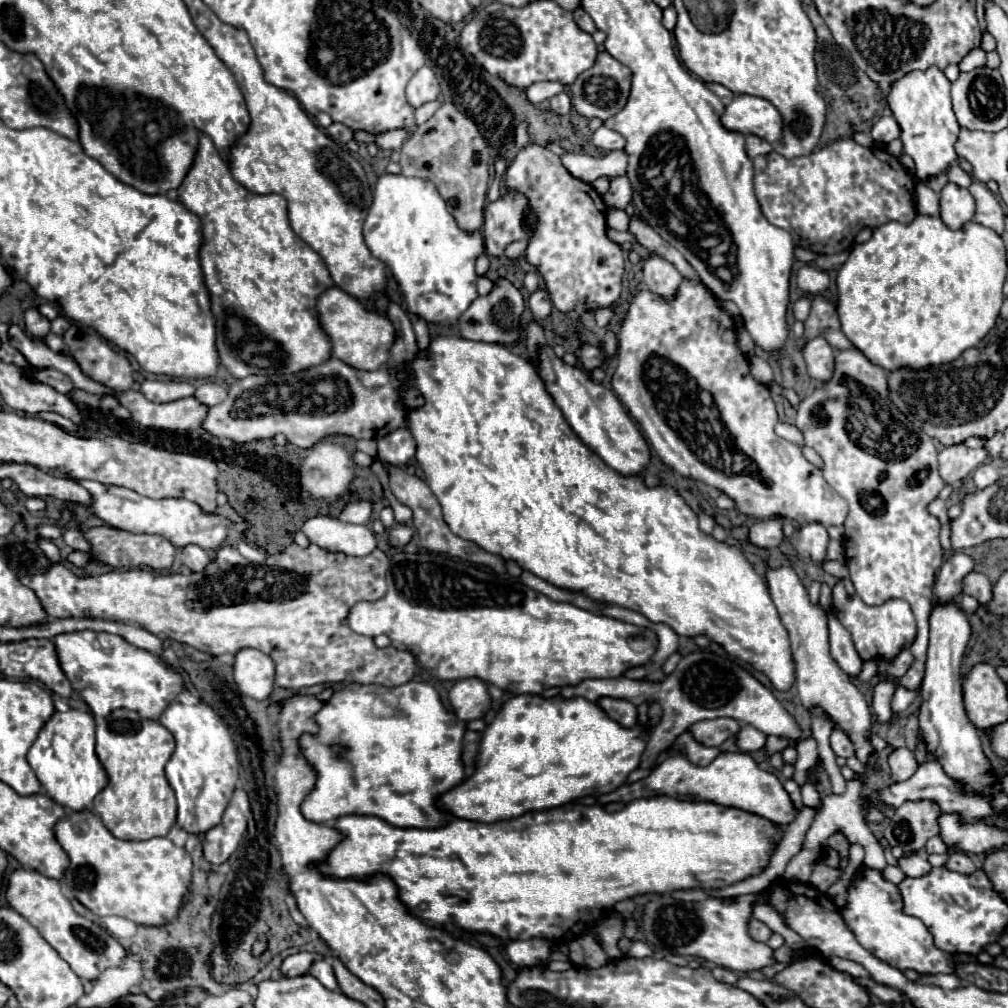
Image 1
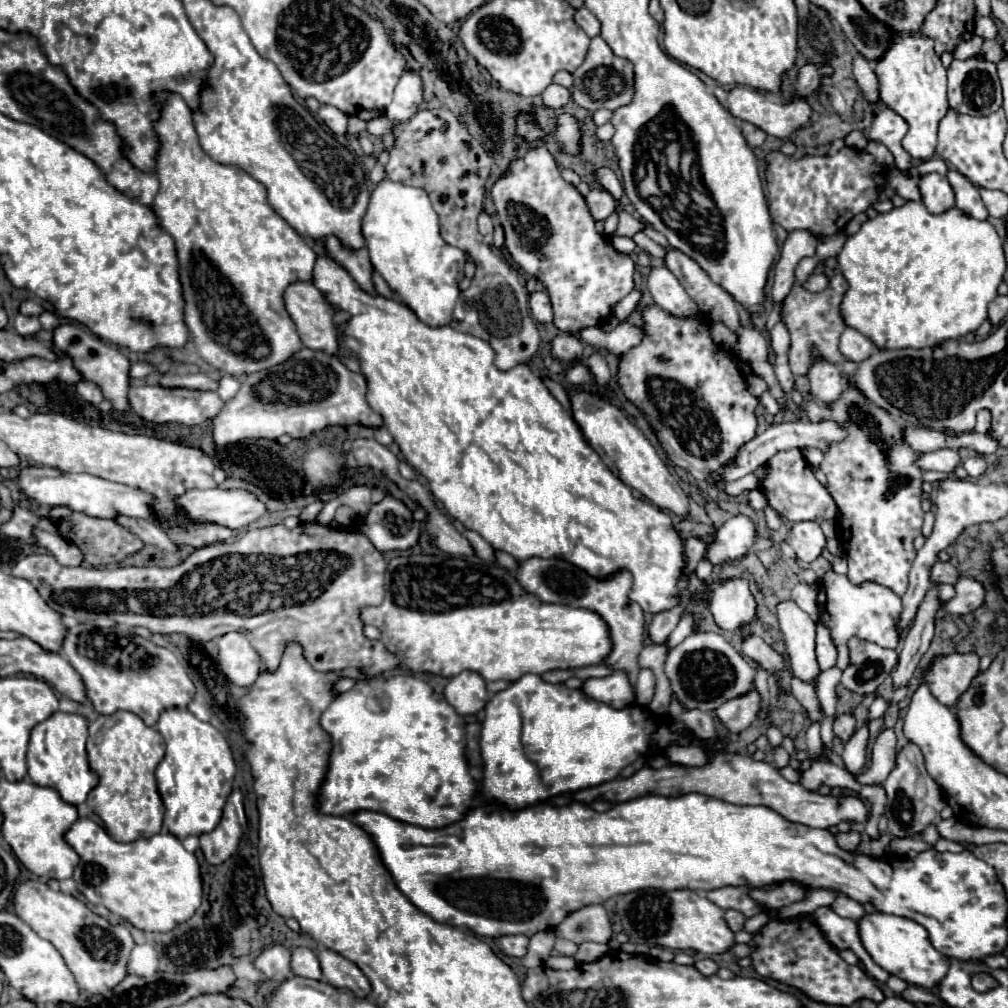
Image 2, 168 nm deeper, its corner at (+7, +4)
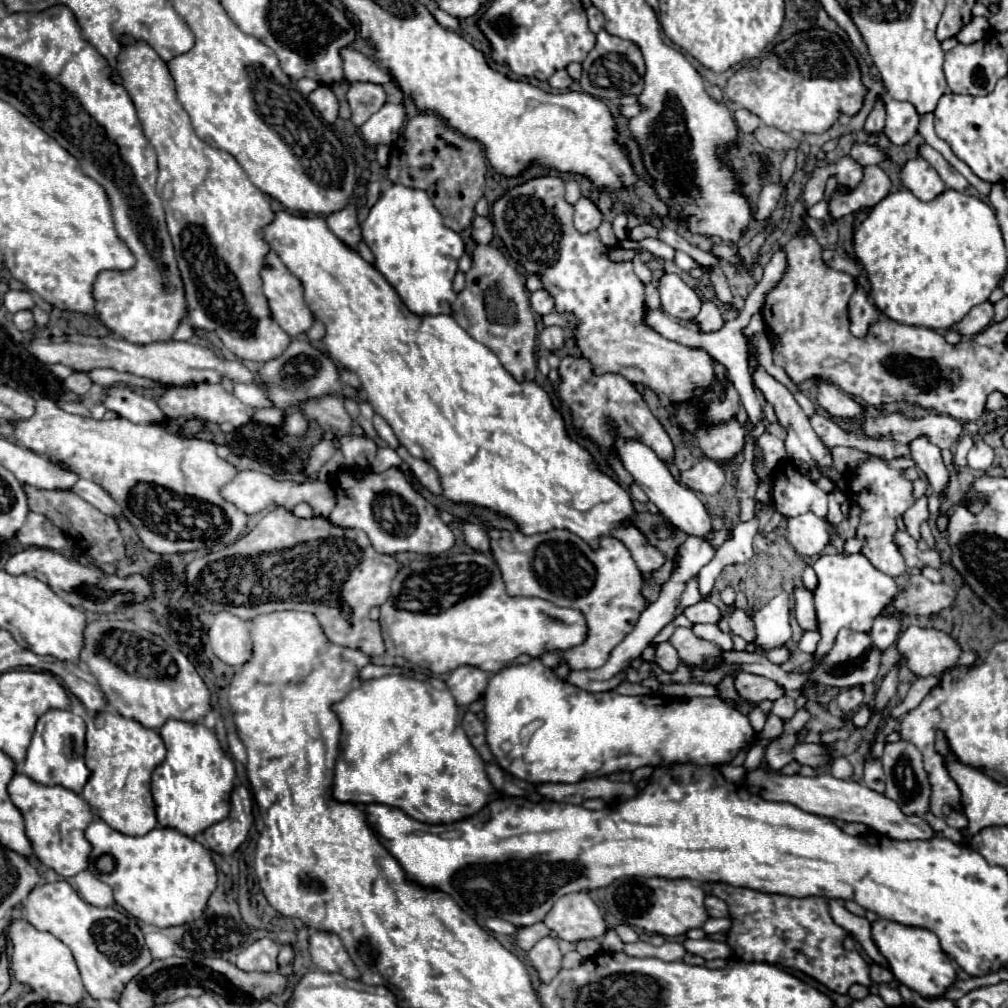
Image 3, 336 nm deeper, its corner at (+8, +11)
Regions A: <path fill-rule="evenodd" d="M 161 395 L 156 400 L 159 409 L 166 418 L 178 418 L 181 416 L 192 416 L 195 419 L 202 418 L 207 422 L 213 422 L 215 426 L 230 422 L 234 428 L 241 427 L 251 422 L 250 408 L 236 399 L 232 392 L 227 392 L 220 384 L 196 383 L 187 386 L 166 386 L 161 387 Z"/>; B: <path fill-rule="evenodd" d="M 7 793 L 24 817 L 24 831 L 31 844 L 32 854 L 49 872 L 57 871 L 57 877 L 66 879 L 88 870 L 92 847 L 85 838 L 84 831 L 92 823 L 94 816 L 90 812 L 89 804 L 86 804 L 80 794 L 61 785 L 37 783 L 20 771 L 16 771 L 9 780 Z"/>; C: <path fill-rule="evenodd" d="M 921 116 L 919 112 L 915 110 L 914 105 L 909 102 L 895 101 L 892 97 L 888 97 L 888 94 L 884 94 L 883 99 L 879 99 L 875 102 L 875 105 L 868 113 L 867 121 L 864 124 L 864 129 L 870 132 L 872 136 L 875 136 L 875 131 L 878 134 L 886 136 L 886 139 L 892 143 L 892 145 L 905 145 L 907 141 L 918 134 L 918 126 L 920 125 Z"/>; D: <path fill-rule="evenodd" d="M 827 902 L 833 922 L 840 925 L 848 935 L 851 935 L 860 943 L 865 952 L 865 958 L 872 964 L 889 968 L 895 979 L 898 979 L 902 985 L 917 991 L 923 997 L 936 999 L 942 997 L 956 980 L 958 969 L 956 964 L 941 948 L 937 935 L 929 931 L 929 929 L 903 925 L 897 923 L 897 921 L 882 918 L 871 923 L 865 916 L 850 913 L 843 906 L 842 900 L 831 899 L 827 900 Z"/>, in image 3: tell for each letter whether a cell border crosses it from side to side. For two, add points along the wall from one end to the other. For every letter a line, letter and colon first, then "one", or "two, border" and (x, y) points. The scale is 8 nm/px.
A: one
B: one
C: two, border (883, 99), (885, 119), (881, 133)
D: two, border (871, 923), (871, 938), (888, 967)

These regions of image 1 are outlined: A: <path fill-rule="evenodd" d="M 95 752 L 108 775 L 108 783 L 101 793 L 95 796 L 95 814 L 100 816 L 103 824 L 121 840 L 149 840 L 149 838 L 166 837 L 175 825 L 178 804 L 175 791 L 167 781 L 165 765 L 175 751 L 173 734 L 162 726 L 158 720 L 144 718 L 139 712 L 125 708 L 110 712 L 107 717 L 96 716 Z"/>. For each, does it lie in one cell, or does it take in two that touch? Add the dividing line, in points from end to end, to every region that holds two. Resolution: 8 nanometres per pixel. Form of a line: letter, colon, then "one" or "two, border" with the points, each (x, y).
A: one

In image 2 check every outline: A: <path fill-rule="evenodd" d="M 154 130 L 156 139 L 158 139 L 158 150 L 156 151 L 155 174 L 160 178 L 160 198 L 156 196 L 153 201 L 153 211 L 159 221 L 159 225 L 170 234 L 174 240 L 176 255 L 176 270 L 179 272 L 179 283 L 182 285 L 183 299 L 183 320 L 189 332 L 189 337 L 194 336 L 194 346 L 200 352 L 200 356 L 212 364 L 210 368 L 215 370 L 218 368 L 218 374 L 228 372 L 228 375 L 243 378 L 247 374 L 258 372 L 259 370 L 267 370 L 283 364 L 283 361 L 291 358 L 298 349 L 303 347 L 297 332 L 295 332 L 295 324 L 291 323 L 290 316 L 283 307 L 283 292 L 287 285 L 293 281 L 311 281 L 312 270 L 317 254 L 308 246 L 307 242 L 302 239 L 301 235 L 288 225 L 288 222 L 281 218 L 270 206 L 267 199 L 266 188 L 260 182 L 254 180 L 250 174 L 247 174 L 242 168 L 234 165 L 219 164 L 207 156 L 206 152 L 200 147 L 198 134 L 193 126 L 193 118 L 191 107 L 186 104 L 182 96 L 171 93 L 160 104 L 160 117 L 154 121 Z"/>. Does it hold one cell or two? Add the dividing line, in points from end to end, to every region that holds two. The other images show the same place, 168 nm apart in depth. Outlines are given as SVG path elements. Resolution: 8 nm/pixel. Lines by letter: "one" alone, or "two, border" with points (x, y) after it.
A: one

